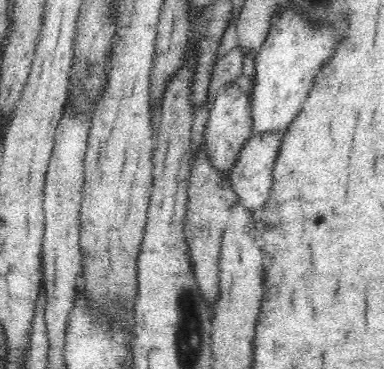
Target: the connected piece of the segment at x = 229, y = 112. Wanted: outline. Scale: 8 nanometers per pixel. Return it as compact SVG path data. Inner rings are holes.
M235 82L227 83L216 91L213 104L209 108L209 117L204 130L204 148L211 165L220 175L226 177L231 173L237 155L253 131L249 97Z

